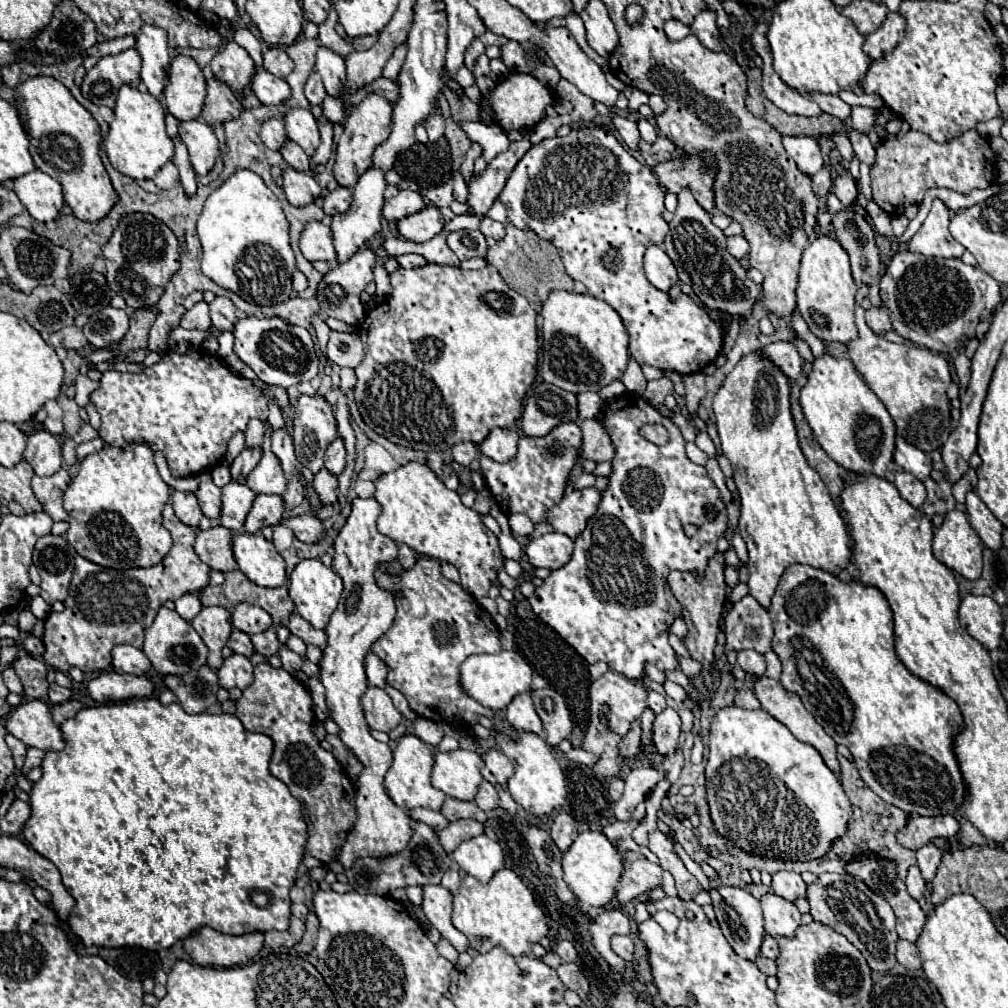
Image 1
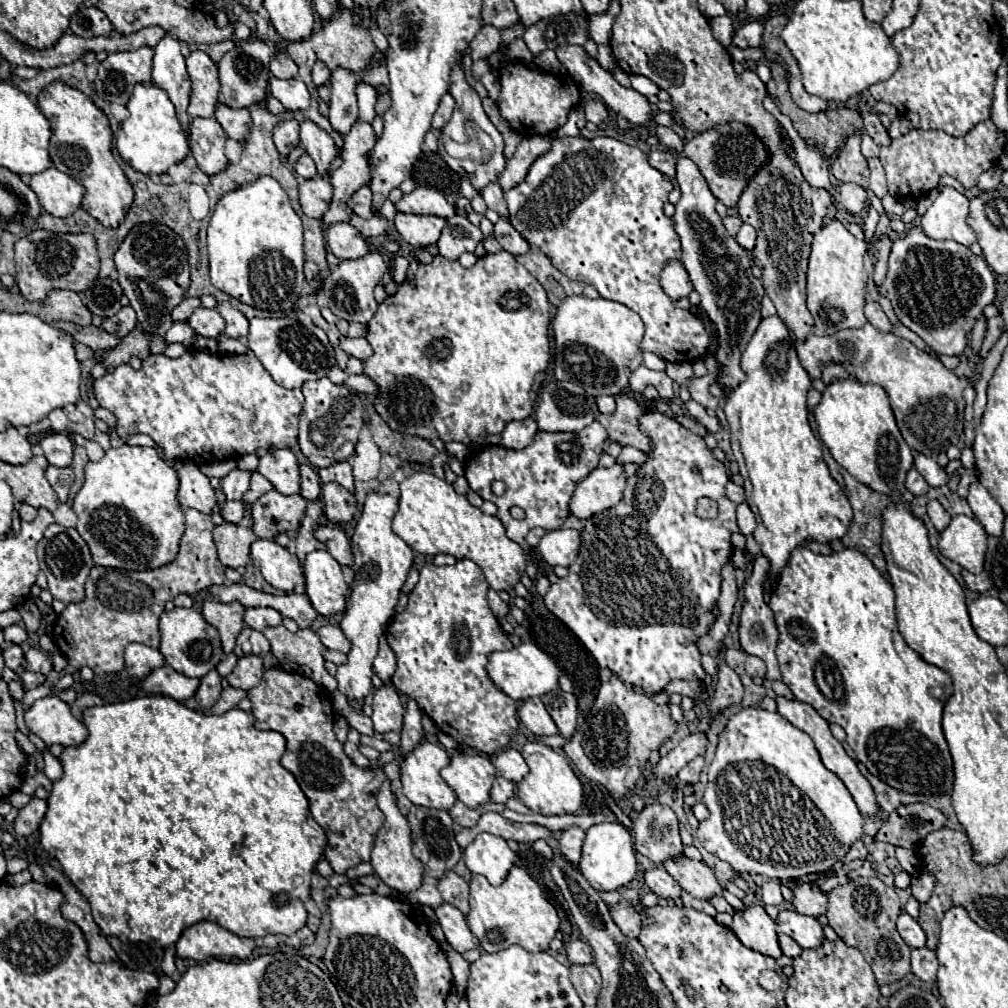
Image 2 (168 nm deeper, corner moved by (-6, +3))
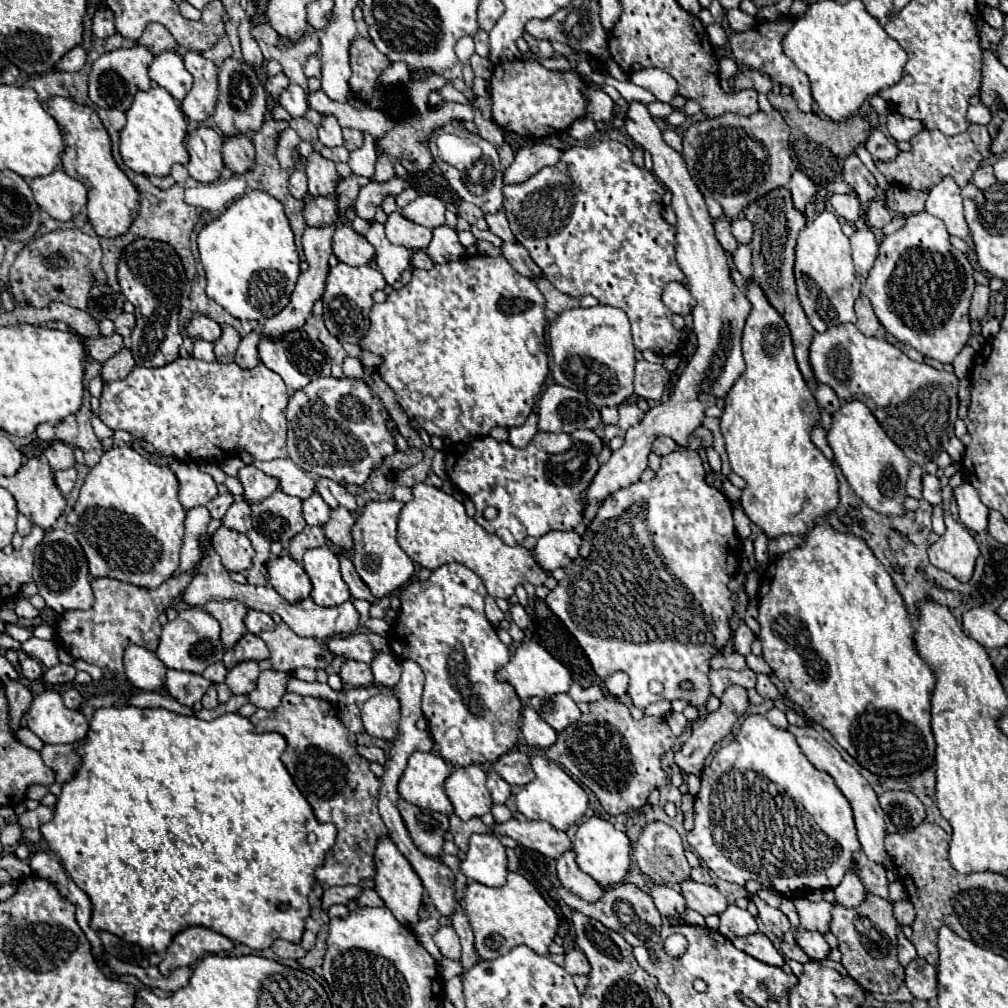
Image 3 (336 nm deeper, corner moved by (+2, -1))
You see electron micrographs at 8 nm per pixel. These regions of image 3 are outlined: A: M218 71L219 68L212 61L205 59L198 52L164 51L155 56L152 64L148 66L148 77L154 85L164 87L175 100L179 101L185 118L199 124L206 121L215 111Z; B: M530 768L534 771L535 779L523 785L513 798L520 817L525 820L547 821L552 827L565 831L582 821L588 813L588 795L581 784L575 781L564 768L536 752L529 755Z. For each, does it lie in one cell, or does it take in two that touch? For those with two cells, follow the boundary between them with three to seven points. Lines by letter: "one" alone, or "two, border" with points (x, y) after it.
A: two, border (182, 53), (183, 67), (192, 77), (192, 83), (180, 101)
B: one

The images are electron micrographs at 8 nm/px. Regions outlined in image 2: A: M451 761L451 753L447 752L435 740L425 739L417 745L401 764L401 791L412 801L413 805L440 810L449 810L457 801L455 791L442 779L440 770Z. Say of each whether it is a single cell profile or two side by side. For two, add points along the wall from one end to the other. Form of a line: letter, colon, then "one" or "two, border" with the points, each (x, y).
A: one

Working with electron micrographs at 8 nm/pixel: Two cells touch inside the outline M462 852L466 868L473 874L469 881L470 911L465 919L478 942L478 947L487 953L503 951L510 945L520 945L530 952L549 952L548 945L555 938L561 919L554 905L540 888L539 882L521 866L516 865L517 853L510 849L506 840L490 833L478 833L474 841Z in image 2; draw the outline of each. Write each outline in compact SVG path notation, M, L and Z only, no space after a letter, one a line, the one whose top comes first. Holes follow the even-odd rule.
M482 832L467 845L463 852L466 868L472 874L483 875L491 885L502 885L518 860L502 837Z
M513 866L506 881L502 885L491 885L483 875L473 874L469 881L469 904L470 911L465 919L468 928L478 942L478 947L487 953L496 953L510 947L510 945L520 945L530 952L549 952L549 944L555 938L560 928L560 917L554 905L547 899L545 893L540 888L539 882L535 880L521 866Z

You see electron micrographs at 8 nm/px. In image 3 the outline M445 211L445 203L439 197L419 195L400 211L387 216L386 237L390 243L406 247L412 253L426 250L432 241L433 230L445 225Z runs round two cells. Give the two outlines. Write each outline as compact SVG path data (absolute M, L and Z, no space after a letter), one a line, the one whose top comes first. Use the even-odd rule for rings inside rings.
M423 194L408 203L399 212L409 221L414 221L418 225L424 225L434 230L440 225L445 225L445 211L447 211L445 203L440 201L439 197Z
M399 211L387 216L384 228L390 243L406 247L412 253L426 250L433 237L433 229L409 221Z

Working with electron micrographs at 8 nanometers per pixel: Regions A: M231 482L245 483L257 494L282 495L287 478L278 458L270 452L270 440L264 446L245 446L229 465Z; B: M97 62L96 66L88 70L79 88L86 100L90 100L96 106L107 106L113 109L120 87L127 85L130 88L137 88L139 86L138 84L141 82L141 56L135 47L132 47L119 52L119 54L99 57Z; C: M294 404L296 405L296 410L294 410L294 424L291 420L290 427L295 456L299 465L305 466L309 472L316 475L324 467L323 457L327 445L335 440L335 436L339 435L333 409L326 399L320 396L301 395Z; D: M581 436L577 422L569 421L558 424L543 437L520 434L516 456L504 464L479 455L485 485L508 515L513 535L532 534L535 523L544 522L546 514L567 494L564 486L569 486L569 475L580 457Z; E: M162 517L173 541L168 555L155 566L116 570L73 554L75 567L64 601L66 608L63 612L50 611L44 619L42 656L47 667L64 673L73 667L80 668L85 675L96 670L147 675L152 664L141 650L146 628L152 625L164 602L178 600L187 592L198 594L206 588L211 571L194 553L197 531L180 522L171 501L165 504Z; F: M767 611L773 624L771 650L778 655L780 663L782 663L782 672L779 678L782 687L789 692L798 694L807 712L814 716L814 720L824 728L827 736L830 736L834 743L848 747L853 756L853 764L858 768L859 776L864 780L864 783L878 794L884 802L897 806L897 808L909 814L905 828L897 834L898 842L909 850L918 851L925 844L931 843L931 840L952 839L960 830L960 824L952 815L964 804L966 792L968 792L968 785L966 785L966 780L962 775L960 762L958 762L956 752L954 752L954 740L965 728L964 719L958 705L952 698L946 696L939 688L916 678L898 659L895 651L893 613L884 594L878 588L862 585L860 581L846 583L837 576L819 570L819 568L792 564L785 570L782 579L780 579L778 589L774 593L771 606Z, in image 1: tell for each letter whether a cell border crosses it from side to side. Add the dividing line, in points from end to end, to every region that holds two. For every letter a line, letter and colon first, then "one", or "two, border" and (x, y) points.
A: two, border (262, 446), (261, 458), (245, 476), (244, 481)
B: one
C: one
D: two, border (508, 515), (512, 512), (524, 513), (534, 523)
E: two, border (140, 649), (127, 643), (117, 644), (110, 651), (110, 669)
F: two, border (909, 815), (930, 816), (951, 815)

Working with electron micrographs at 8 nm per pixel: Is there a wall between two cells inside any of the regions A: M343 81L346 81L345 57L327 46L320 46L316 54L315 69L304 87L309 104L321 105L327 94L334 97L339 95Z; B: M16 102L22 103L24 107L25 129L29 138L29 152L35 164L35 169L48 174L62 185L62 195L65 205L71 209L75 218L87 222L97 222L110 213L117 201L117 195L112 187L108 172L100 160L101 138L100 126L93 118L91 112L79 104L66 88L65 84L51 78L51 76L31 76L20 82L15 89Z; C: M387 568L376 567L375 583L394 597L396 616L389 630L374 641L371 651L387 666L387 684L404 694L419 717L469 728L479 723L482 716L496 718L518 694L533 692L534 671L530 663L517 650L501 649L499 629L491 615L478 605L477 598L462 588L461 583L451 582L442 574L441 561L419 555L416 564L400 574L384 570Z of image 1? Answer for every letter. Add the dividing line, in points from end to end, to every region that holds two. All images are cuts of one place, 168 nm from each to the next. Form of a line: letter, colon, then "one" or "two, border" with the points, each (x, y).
A: two, border (314, 71), (320, 77), (322, 86), (327, 93)
B: one
C: two, border (501, 650), (471, 654), (458, 668), (458, 682), (462, 690), (482, 706), (497, 712)

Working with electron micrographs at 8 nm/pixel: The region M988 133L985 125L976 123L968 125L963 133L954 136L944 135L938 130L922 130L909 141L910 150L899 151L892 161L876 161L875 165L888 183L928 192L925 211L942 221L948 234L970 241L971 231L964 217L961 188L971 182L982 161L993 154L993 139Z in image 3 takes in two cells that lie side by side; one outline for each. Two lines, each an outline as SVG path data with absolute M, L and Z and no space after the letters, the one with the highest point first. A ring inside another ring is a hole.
M972 123L963 133L948 136L938 130L922 130L909 141L911 148L899 151L892 161L876 161L878 171L888 180L888 183L897 184L915 191L932 189L944 177L952 177L960 188L968 185L976 170L984 159L988 159L991 151L992 138L985 125Z
M944 177L929 189L925 211L942 221L948 234L970 241L971 231L964 217L961 188L952 177Z

